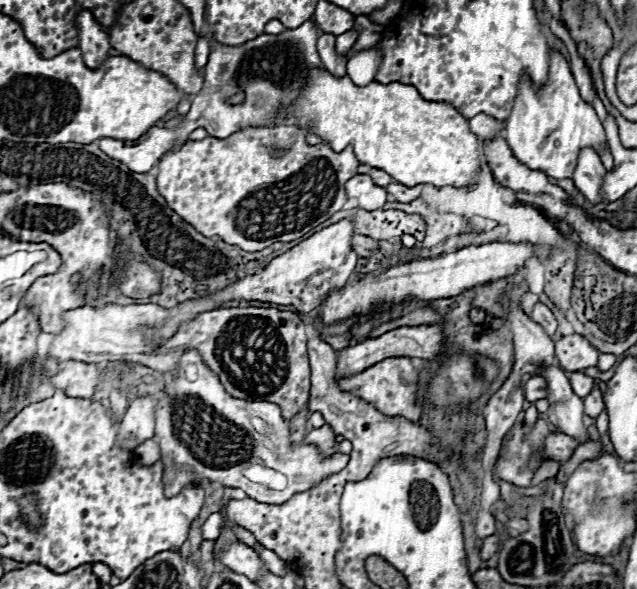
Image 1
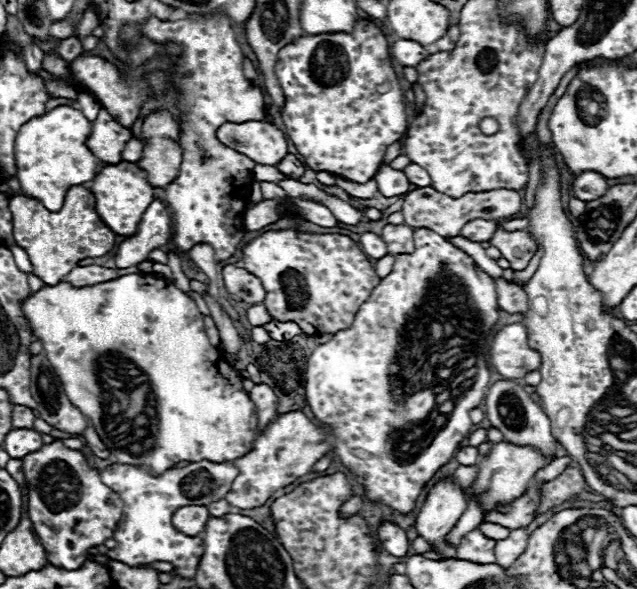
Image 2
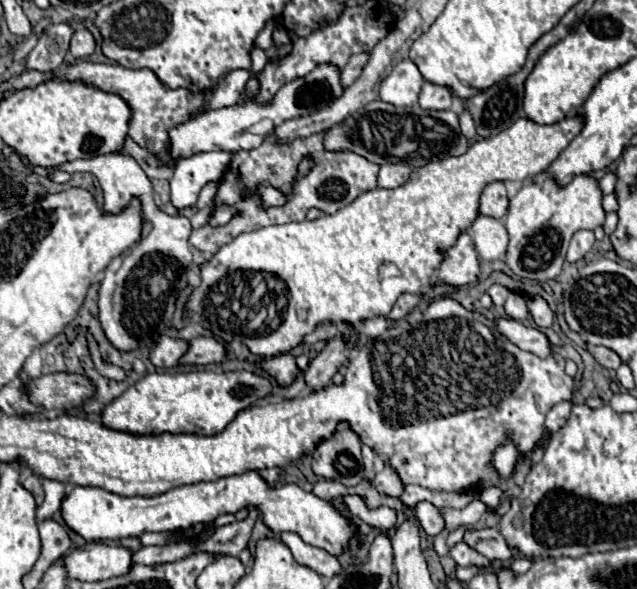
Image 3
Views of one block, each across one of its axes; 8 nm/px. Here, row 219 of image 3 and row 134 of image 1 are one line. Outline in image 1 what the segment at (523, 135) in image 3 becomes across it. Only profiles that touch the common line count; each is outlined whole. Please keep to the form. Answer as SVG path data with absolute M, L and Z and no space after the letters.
M310 72L308 84L300 94L300 100L292 102L292 108L294 108L292 118L298 120L300 128L308 132L308 126L312 124L314 132L324 142L330 142L336 152L352 146L360 164L370 164L372 168L380 168L404 186L432 184L436 188L442 186L464 188L476 182L480 170L478 138L470 130L468 120L452 104L424 100L420 92L412 86L400 82L392 82L392 84L370 82L366 86L356 86L348 76L336 78L328 72Z

